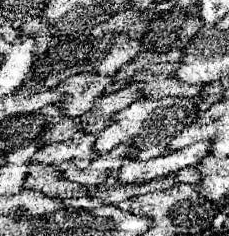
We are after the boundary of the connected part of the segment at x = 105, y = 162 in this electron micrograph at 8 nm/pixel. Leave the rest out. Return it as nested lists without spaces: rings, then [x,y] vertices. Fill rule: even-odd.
[[[115,147],[111,153],[97,157],[95,161],[91,161],[91,165],[87,169],[79,169],[79,167],[69,167],[63,177],[69,181],[77,181],[81,185],[93,187],[93,185],[101,185],[107,177],[111,175],[119,175],[119,169],[123,165],[123,161],[127,161],[129,149],[127,147]]]

